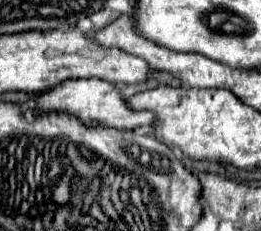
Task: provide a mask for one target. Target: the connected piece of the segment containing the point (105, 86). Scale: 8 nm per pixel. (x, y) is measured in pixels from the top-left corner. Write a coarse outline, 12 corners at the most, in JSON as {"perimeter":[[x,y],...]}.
{"perimeter":[[102,78],[66,80],[32,100],[84,124],[134,130],[152,126]]}

